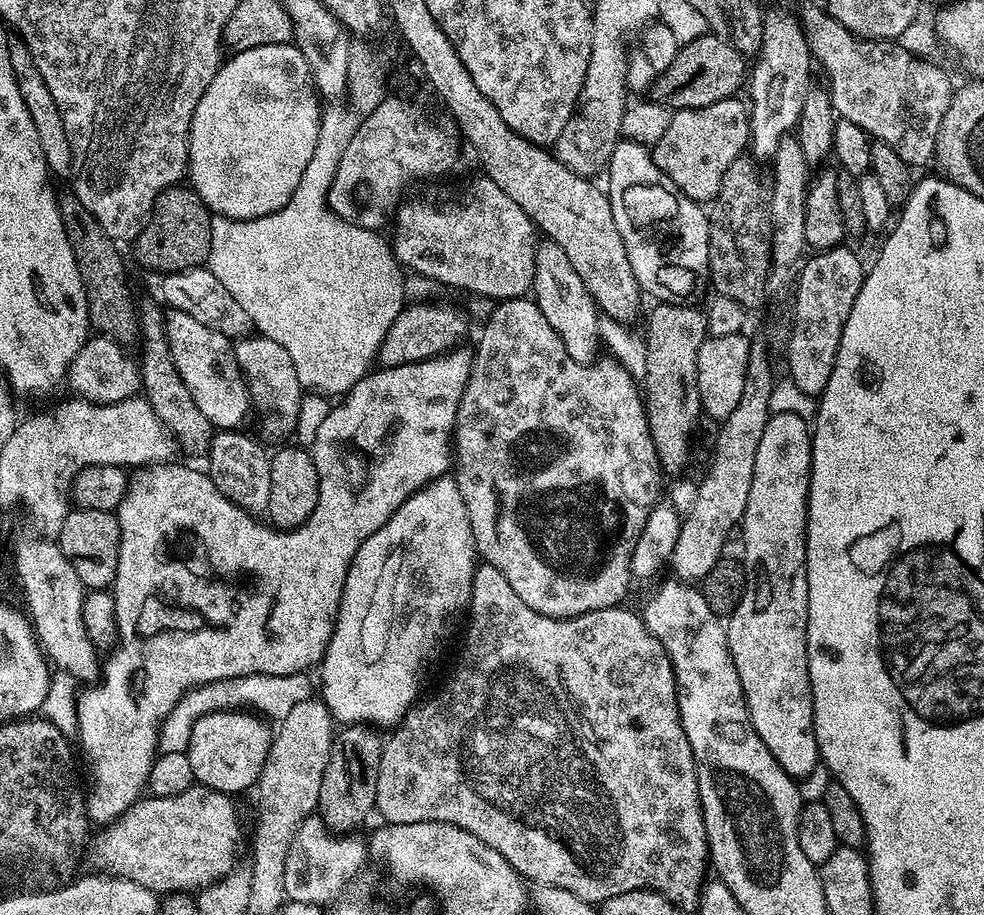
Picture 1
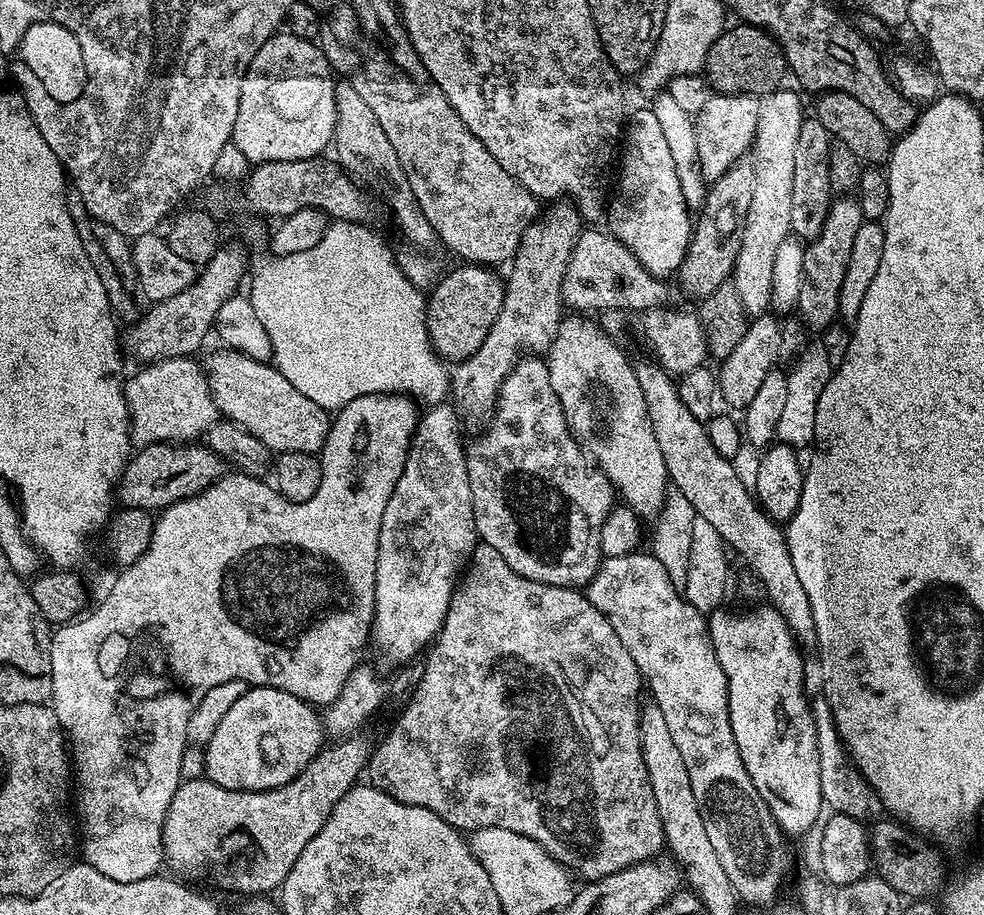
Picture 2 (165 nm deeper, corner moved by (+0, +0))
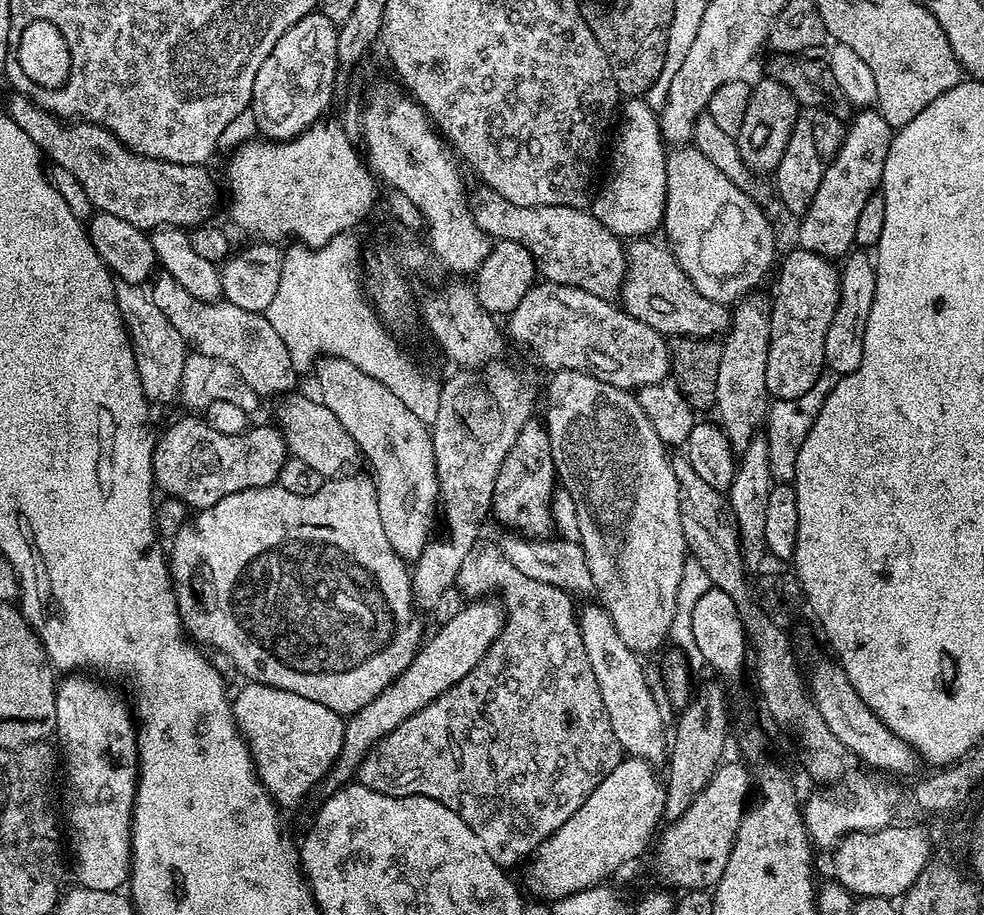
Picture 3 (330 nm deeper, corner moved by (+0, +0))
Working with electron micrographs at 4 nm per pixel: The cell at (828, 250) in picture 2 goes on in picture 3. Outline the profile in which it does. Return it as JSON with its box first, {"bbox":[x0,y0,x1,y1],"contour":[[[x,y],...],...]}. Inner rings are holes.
{"bbox":[799,111,894,258],"contour":[[[871,111],[860,112],[857,116],[855,113],[851,117],[842,150],[838,150],[833,160],[825,163],[822,186],[818,186],[814,202],[810,202],[803,216],[799,217],[799,247],[819,256],[843,258],[853,251],[856,243],[854,226],[858,226],[858,214],[862,214],[862,206],[866,206],[866,202],[881,187],[884,179],[884,167],[890,154],[894,130],[888,125],[886,118],[880,116],[879,111]]]}

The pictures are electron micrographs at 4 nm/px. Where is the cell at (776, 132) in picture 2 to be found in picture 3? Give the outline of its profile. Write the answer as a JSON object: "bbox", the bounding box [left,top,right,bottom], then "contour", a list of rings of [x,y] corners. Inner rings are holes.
{"bbox":[714,294,772,450],"contour":[[[749,294],[731,309],[728,330],[722,340],[722,362],[718,362],[714,412],[720,415],[718,424],[736,450],[743,450],[758,435],[770,405],[766,358],[770,350],[772,306],[769,297],[760,295]]]}

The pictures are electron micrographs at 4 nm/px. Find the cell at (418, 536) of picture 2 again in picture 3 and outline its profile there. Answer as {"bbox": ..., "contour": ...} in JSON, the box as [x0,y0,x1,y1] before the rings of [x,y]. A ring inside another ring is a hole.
{"bbox":[315,356,440,562],"contour":[[[326,356],[315,365],[315,372],[320,403],[346,426],[346,434],[354,438],[359,455],[365,456],[372,467],[378,514],[382,514],[382,530],[386,530],[390,546],[405,562],[416,561],[433,539],[432,527],[438,524],[440,487],[429,425],[412,410],[406,410],[402,398],[390,394],[378,378],[362,374],[354,362]]]}

